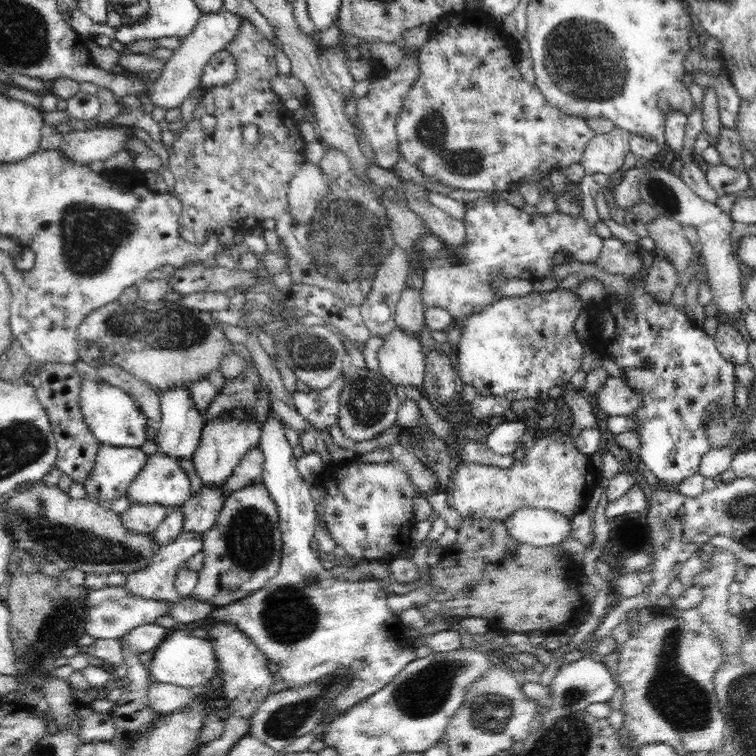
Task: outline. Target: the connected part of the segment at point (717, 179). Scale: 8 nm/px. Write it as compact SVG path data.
M725 163L720 165L703 164L703 169L708 183L720 197L726 194L741 195L751 186L750 178L744 169L737 170Z

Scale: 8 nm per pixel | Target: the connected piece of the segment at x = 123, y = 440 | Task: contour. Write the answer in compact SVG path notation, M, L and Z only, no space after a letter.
M101 379L82 380L80 384L80 405L84 421L100 444L113 447L138 448L146 442L146 417L137 406L137 402L117 386Z

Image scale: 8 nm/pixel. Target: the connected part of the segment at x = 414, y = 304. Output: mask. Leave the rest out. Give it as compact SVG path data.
M405 287L396 305L396 327L420 339L425 322L424 312L422 293L418 289Z

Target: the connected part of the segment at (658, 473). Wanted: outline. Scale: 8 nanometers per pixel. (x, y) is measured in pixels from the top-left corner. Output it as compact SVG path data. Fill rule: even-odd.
M612 236L604 240L604 250L592 264L610 274L624 275L628 280L629 292L633 298L633 305L630 305L628 301L618 299L615 292L606 288L604 296L594 301L591 307L598 303L606 304L606 306L598 306L598 310L608 312L608 314L600 314L592 318L593 324L603 322L603 325L595 330L595 333L602 337L602 344L604 344L604 349L599 351L601 357L616 361L622 369L622 377L642 395L642 408L630 416L637 421L634 431L639 434L641 442L641 449L636 457L637 463L650 480L665 486L676 486L684 478L698 473L701 458L711 449L710 441L706 437L706 429L702 424L711 420L713 411L721 407L728 407L728 409L734 407L735 364L720 354L712 337L706 334L703 328L700 329L689 321L683 306L674 306L671 302L662 304L644 290L642 282L646 280L648 272L642 273L643 260L638 249ZM639 273L642 273L642 277L634 281L634 275Z

